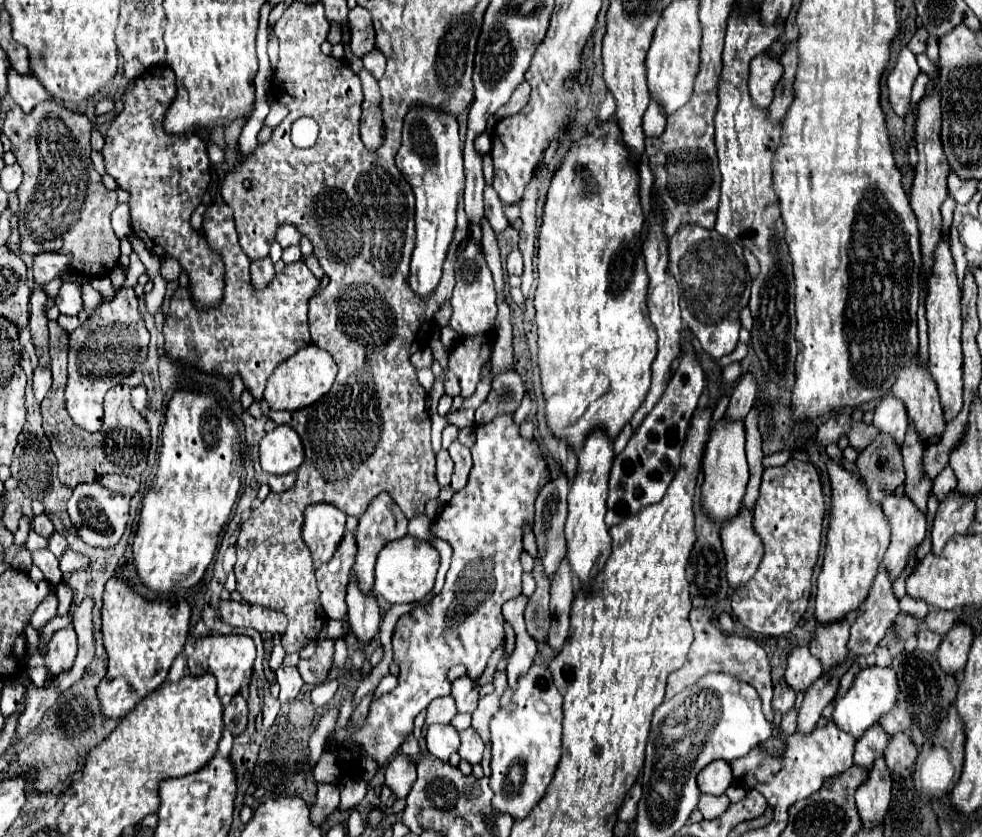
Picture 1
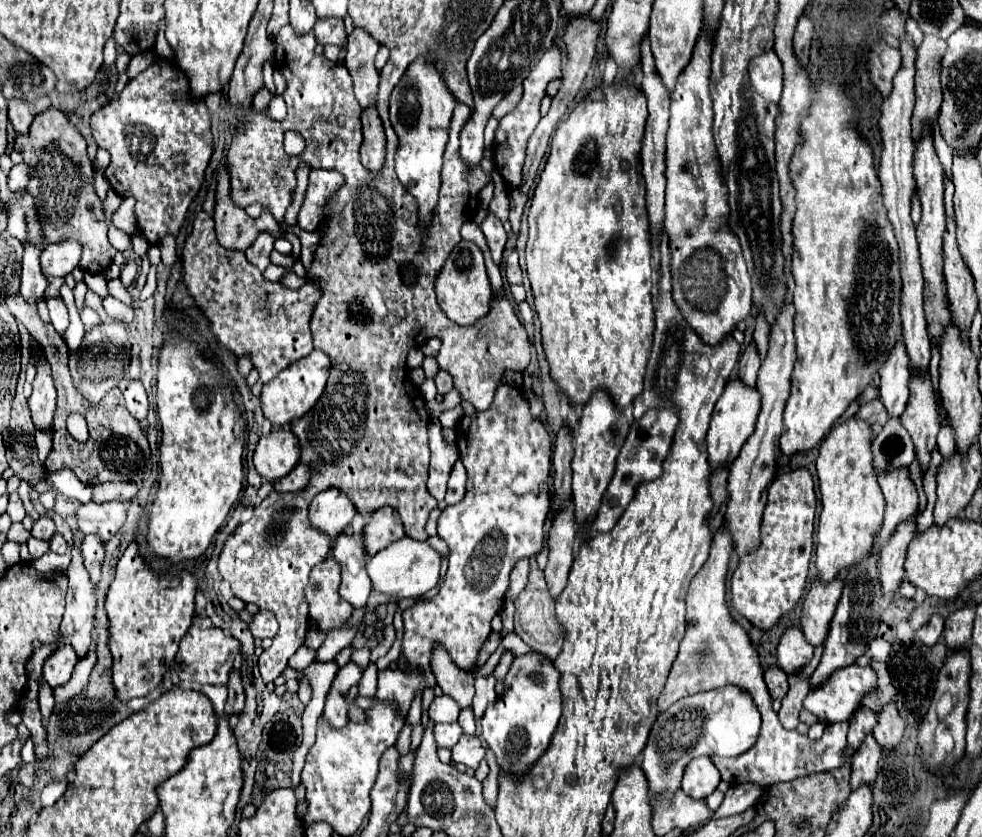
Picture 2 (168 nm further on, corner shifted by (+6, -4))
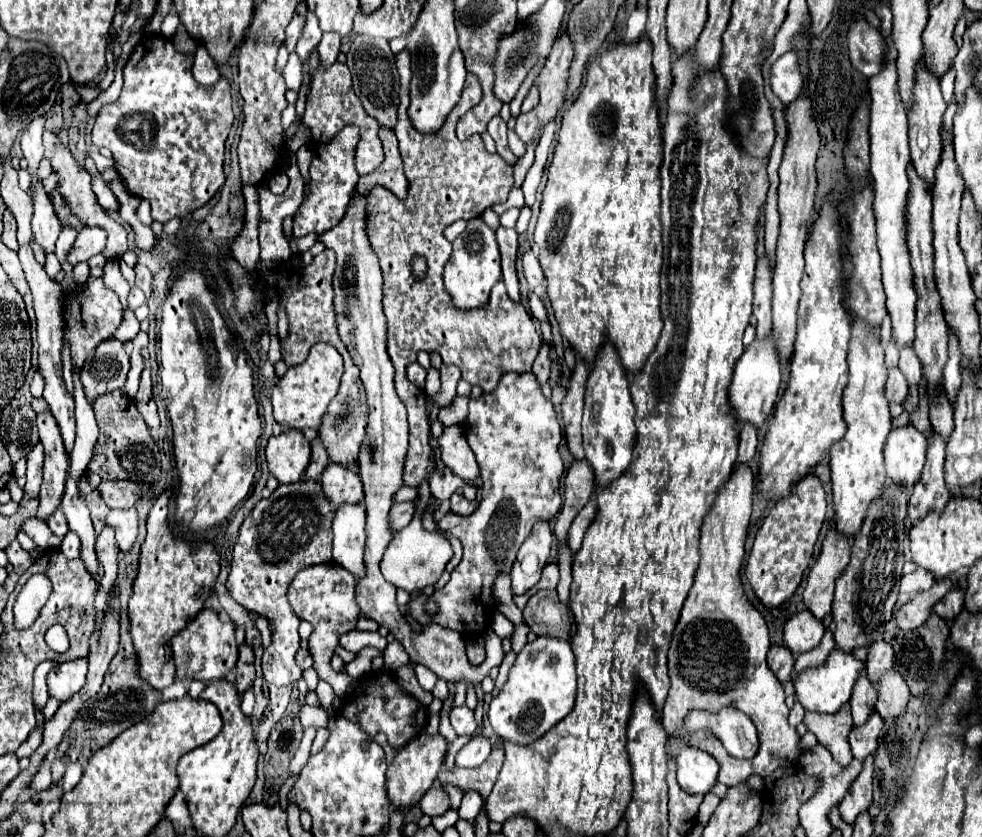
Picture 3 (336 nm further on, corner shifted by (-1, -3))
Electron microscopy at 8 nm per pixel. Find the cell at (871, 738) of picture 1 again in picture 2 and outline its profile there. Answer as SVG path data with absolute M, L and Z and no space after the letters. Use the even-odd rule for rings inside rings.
M866 707L858 709L858 717L854 717L854 721L850 721L850 731L848 731L848 743L854 751L858 751L862 747L864 737L868 733L872 733L876 723L878 723L878 717L874 717L874 713L870 713L870 709L866 709Z

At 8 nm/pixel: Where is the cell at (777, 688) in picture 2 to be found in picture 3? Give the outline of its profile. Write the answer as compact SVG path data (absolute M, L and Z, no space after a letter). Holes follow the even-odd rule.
M773 644L767 652L767 664L773 670L773 674L779 678L781 684L787 684L791 680L793 674L793 664L795 664L795 656L791 654L789 648Z

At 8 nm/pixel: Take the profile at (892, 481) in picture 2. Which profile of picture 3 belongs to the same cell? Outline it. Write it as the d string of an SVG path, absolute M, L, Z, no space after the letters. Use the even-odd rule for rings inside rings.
M911 424L893 426L885 442L885 470L893 482L917 484L925 464L927 438Z

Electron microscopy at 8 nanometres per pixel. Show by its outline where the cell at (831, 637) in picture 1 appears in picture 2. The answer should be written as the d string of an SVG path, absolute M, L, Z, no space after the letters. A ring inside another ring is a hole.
M836 579L830 585L814 581L810 593L802 605L802 633L812 647L818 647L826 641L830 623L836 611L836 605L842 595L842 581Z

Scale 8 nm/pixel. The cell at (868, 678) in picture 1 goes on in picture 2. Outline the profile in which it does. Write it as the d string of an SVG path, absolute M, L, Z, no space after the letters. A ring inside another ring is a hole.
M848 665L846 669L840 669L838 673L832 673L832 677L824 685L810 691L806 701L804 701L804 709L812 711L824 723L850 721L854 717L854 713L862 707L864 695L874 693L876 689L878 689L878 677L876 677L876 671L874 671L872 665L866 665L866 667Z

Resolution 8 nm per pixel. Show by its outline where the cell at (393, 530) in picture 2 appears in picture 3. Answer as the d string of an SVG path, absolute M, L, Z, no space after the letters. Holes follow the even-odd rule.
M397 502L391 506L391 526L395 530L405 528L415 514L415 502Z

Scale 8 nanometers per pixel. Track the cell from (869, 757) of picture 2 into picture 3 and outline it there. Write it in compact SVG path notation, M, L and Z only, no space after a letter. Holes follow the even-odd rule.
M871 712L869 720L863 726L855 726L849 732L849 744L851 744L851 752L855 758L865 760L867 754L873 754L877 750L881 728L883 728L881 716L877 712Z

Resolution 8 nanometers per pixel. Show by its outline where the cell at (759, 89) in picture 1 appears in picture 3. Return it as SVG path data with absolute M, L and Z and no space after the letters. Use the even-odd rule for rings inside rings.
M797 52L783 54L771 68L771 88L785 104L791 104L803 88L803 74L799 70Z

